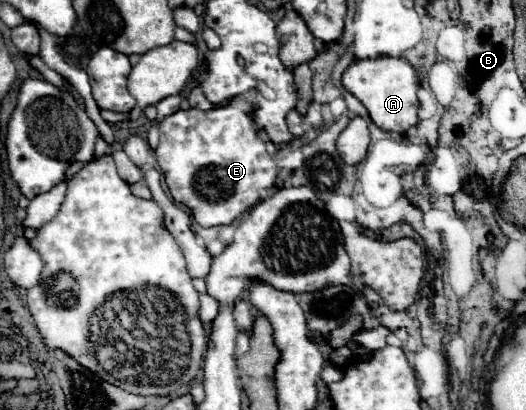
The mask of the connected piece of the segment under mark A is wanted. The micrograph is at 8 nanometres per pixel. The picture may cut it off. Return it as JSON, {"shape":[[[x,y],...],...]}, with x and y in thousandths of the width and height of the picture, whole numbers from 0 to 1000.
{"shape":[[[738,137],[715,146],[677,146],[662,161],[662,171],[650,185],[654,215],[677,239],[684,239],[684,249],[692,249],[707,298],[734,322],[757,327],[772,327],[783,307],[795,302],[795,200],[795,180],[779,161],[779,151],[772,151],[768,141]]]}

